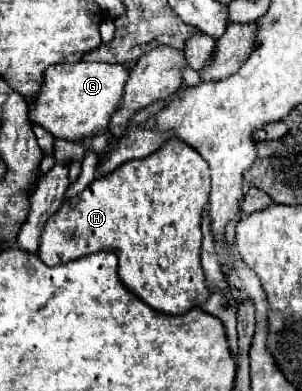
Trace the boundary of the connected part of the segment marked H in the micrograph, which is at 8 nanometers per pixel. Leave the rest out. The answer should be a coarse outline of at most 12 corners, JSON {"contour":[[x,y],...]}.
{"contour":[[169,139],[45,223],[59,265],[121,257],[123,285],[183,315],[201,269],[209,165]]}

